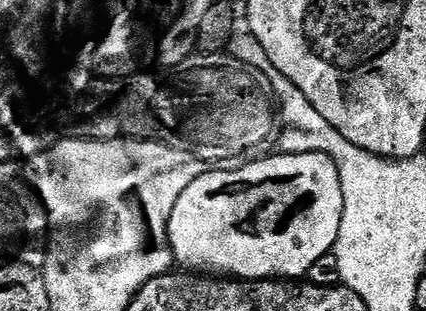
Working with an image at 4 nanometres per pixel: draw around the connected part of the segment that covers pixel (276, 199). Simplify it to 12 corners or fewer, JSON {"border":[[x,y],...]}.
{"border":[[285,153],[177,199],[176,266],[303,279],[343,222],[339,167]]}

